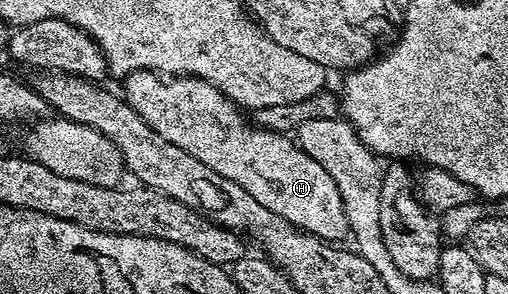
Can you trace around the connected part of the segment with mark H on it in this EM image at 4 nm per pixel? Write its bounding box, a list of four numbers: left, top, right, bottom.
[123,70,349,244]

